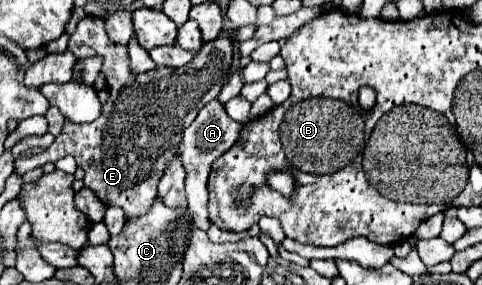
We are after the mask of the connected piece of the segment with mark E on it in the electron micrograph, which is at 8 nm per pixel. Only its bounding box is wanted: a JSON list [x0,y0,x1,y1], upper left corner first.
[16,16,232,218]

